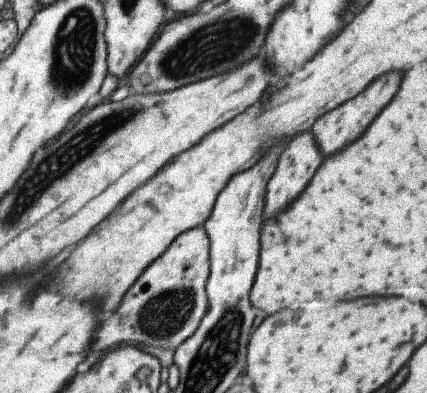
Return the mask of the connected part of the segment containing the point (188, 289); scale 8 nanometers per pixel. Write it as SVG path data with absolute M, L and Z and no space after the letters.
M193 228L177 236L121 298L119 308L97 326L89 352L101 352L117 342L135 342L164 349L177 348L196 331L205 314L205 283L209 276L208 236L203 228Z

